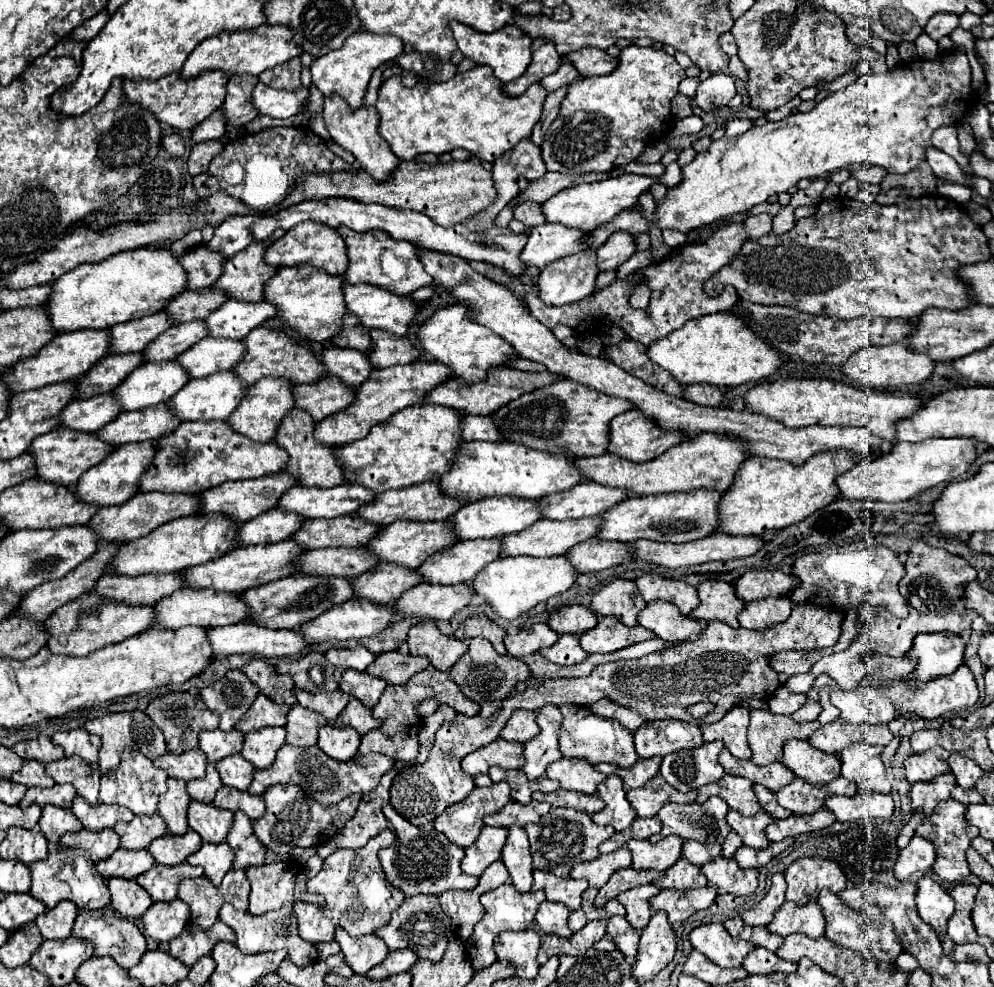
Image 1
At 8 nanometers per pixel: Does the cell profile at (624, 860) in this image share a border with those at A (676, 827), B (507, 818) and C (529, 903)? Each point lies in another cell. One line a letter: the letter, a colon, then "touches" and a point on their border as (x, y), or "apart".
A: apart
B: apart
C: apart

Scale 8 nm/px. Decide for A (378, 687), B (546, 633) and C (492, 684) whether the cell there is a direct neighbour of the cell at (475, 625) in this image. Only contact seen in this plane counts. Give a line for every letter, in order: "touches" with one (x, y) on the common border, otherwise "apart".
A: apart
B: touches (504, 644)
C: touches (490, 642)

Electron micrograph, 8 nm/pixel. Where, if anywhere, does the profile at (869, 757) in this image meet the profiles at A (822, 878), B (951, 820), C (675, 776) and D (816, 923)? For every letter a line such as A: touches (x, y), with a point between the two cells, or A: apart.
A: apart
B: apart
C: apart
D: apart

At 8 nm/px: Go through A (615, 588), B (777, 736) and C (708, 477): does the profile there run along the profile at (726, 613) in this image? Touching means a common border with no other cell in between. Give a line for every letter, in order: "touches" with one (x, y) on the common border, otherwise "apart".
A: apart
B: apart
C: apart

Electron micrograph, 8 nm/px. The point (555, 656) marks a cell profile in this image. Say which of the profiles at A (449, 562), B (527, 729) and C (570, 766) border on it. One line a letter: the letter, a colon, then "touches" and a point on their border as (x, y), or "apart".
A: apart
B: apart
C: apart

